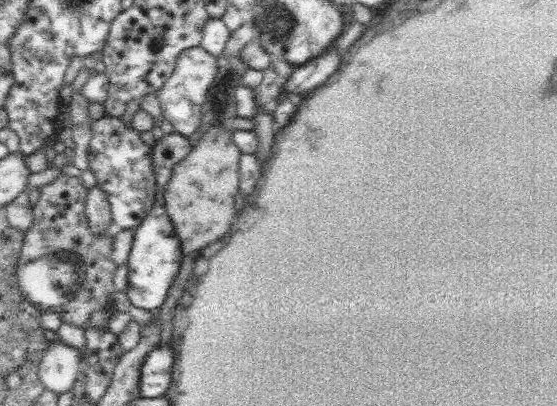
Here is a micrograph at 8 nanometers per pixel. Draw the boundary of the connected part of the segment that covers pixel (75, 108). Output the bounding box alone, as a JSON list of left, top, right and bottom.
[70,96,92,171]

